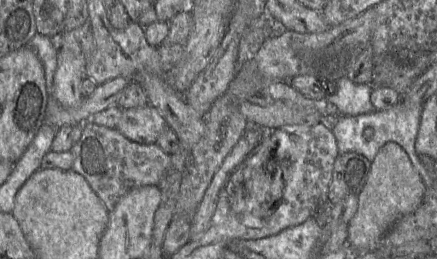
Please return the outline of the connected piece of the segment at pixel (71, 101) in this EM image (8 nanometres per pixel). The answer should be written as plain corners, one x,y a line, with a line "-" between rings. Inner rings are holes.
60,48
57,52
57,68
53,78
52,97
64,107
76,107
83,101
81,92
82,81
86,78
87,59
82,52
75,53
67,48

